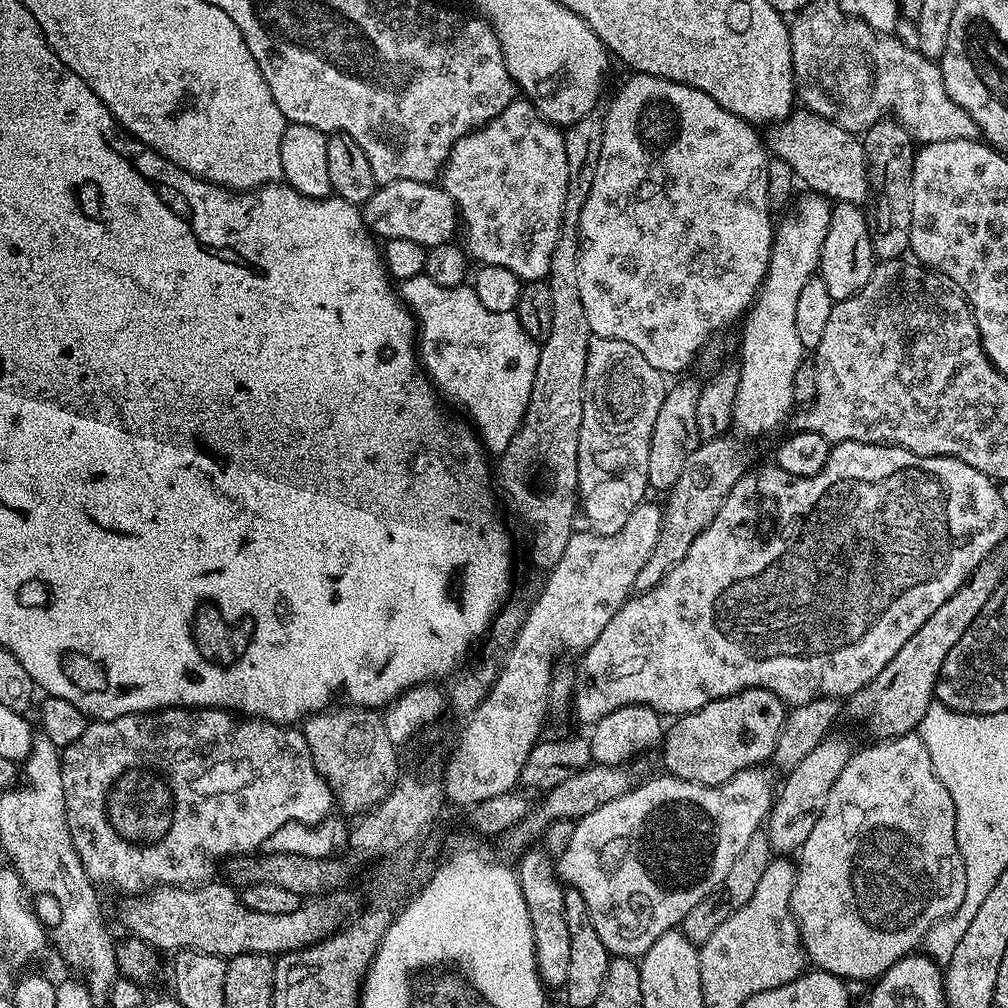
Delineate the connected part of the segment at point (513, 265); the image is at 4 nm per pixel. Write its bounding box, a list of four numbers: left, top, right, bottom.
[442,98,566,282]

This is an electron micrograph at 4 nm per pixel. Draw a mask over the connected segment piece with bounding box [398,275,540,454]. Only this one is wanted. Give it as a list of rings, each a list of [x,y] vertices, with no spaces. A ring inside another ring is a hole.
[[[422,275],[403,281],[398,291],[418,321],[418,360],[423,371],[442,390],[445,401],[456,399],[468,411],[479,439],[485,445],[492,444],[493,453],[504,452],[520,429],[540,344],[530,332],[522,330],[515,311],[486,310],[471,286],[438,286],[438,282]]]

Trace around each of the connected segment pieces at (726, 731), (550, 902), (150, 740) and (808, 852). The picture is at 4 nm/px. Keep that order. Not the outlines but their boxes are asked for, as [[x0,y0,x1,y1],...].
[[663,688,785,784],[514,846,570,990],[60,708,334,894],[792,735,966,982]]

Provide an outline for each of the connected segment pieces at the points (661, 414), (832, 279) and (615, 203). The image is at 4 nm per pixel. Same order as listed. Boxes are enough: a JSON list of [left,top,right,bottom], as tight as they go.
[[646,380,701,494],[818,203,877,302],[578,75,774,374]]

